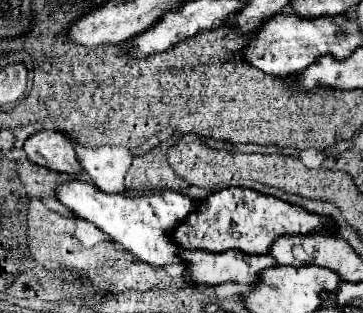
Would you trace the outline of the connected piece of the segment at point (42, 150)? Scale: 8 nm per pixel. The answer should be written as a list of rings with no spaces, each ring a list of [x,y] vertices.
[[[41,130],[31,138],[27,138],[23,148],[29,160],[35,162],[37,166],[45,166],[49,170],[65,172],[65,174],[81,172],[81,164],[77,160],[73,142],[63,132]]]

